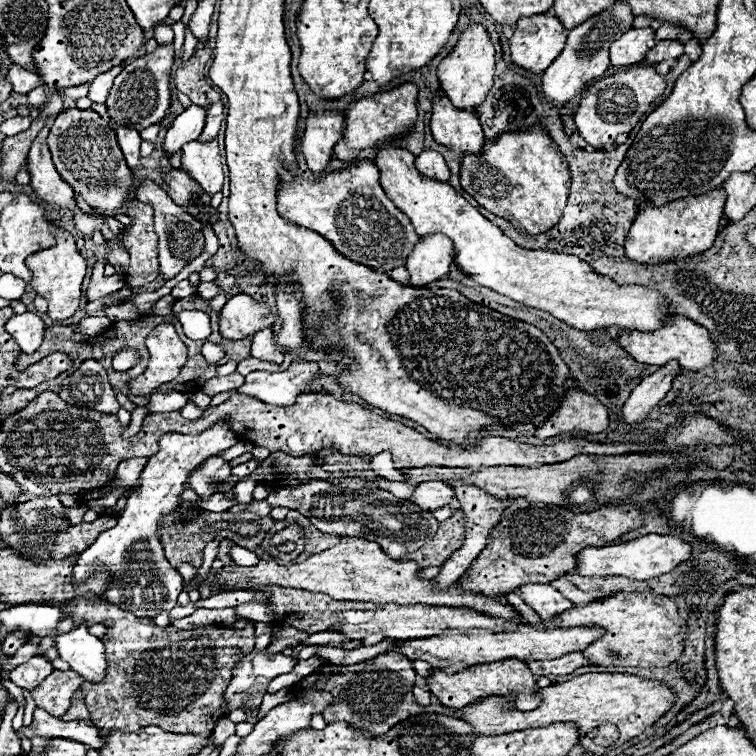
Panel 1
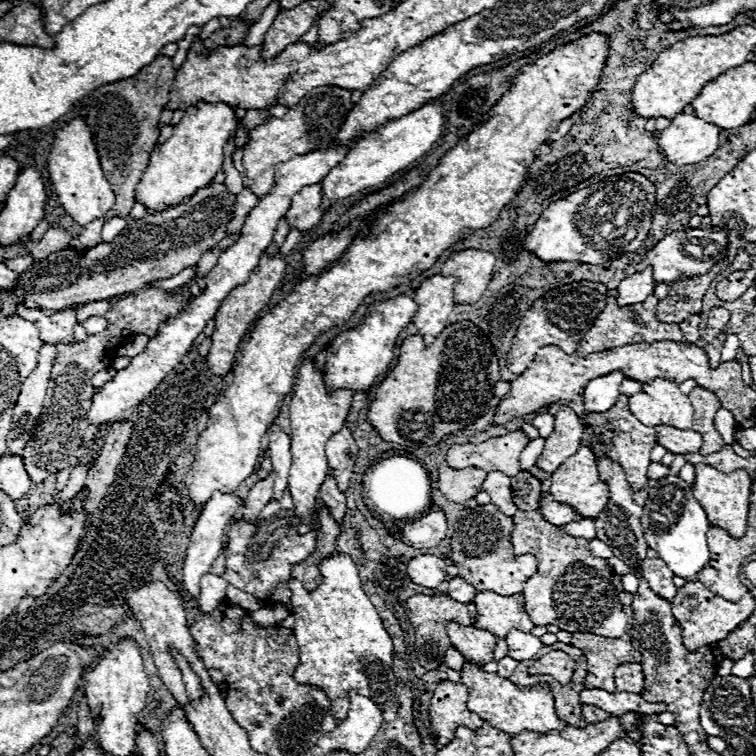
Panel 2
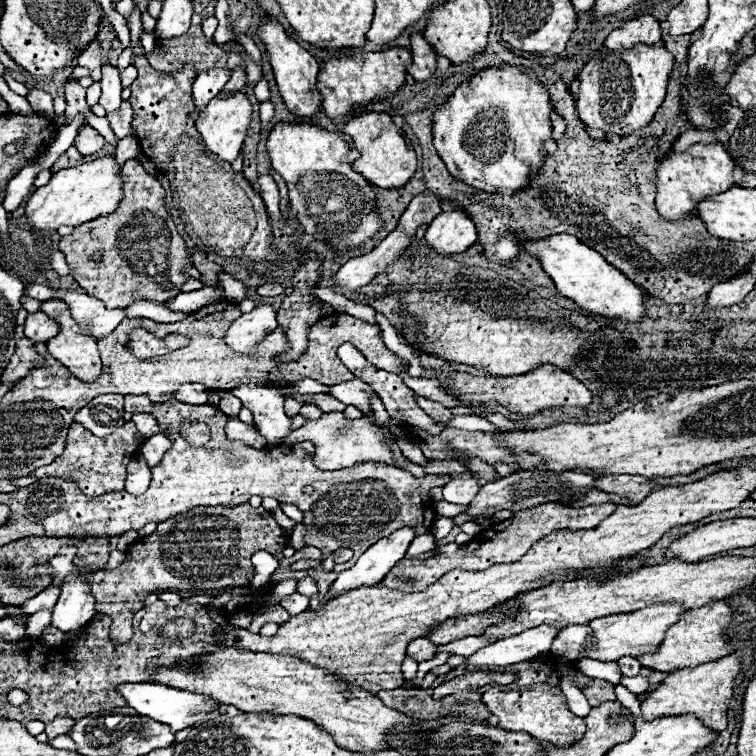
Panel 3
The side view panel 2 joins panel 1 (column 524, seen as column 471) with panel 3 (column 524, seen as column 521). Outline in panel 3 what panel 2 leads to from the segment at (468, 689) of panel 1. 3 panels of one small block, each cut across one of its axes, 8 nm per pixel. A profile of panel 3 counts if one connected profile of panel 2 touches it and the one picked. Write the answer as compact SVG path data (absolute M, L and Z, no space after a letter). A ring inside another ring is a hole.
M532 684L524 690L500 690L500 688L490 688L484 692L482 704L498 718L498 726L504 730L512 732L528 732L530 736L538 738L540 742L556 744L556 746L570 746L576 744L586 732L586 724L582 718L572 714L568 710L566 698L558 686L548 686L548 684Z

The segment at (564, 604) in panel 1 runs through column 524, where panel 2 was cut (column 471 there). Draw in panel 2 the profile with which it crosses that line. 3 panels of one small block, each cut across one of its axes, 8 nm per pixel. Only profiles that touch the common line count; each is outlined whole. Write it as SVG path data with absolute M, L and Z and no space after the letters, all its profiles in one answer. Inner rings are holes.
M460 576L452 578L448 582L448 596L458 600L458 602L464 602L464 604L470 604L476 596L476 588L472 584L468 584L466 580L462 580Z

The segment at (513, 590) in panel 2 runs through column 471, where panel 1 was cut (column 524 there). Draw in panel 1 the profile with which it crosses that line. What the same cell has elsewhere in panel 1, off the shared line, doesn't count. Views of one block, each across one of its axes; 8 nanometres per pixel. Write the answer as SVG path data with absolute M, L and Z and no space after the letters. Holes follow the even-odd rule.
M530 504L528 508L508 514L490 532L484 552L472 562L468 572L458 580L462 588L504 596L516 592L522 584L550 584L568 570L574 570L576 552L586 546L606 546L610 540L642 526L640 510L632 504L618 508L600 508L596 512L572 514L562 506Z

